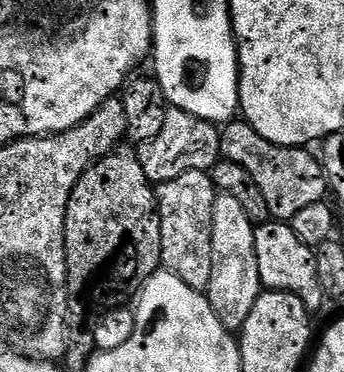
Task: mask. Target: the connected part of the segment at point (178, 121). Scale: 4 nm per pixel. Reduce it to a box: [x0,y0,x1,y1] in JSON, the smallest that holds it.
[136,107,222,183]

